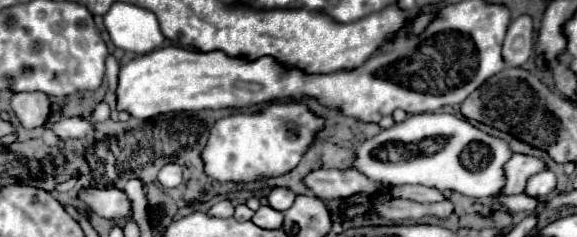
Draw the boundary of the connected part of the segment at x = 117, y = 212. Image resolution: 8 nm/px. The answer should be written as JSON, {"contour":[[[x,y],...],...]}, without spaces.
{"contour":[[[82,188],[78,194],[80,200],[86,202],[88,210],[108,218],[108,220],[128,220],[132,216],[132,202],[120,188]]]}

